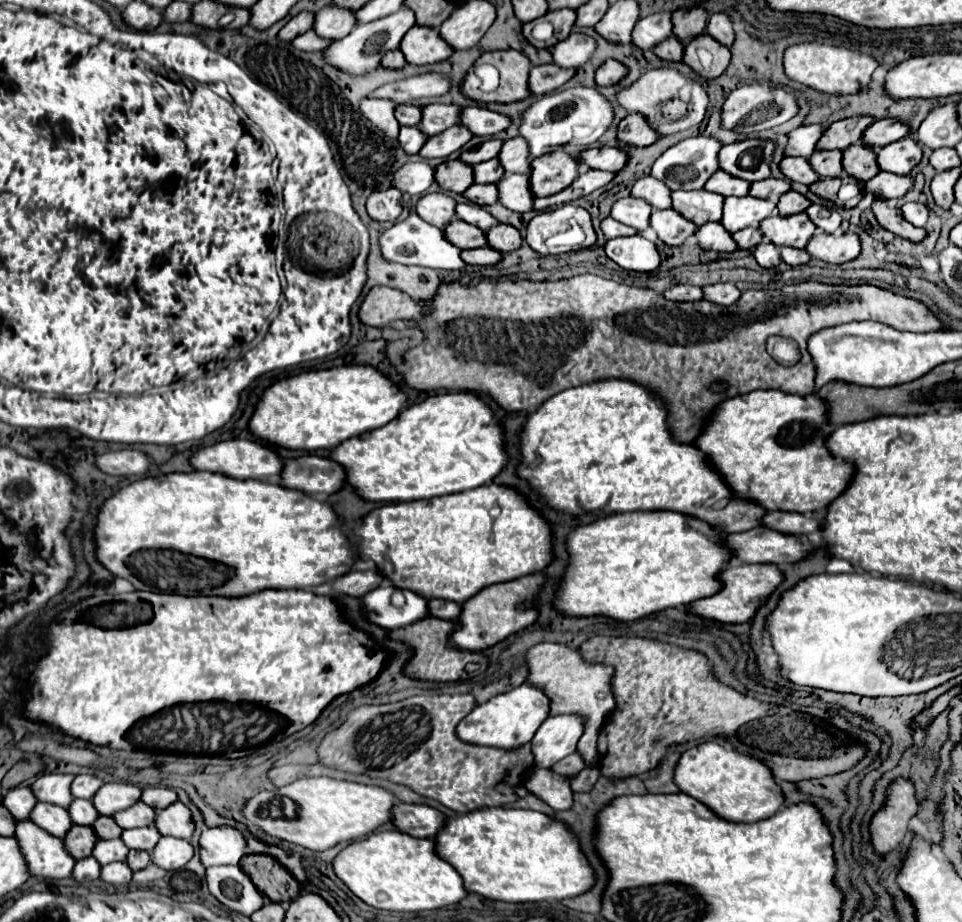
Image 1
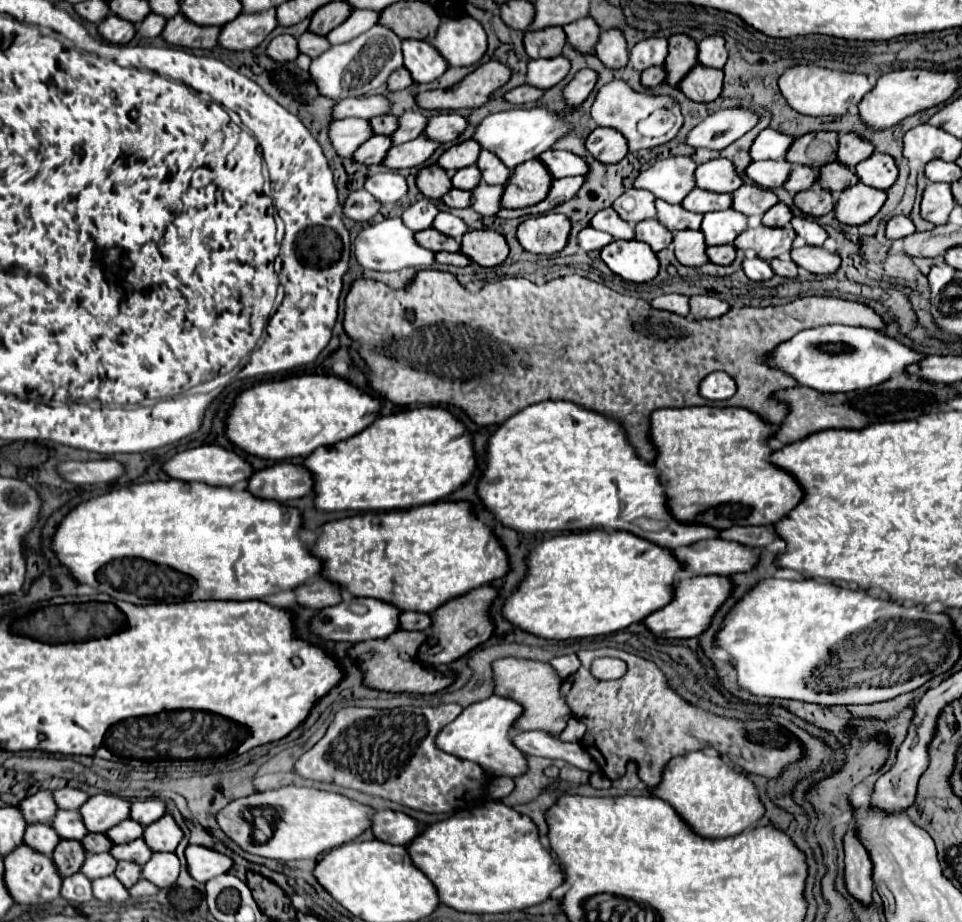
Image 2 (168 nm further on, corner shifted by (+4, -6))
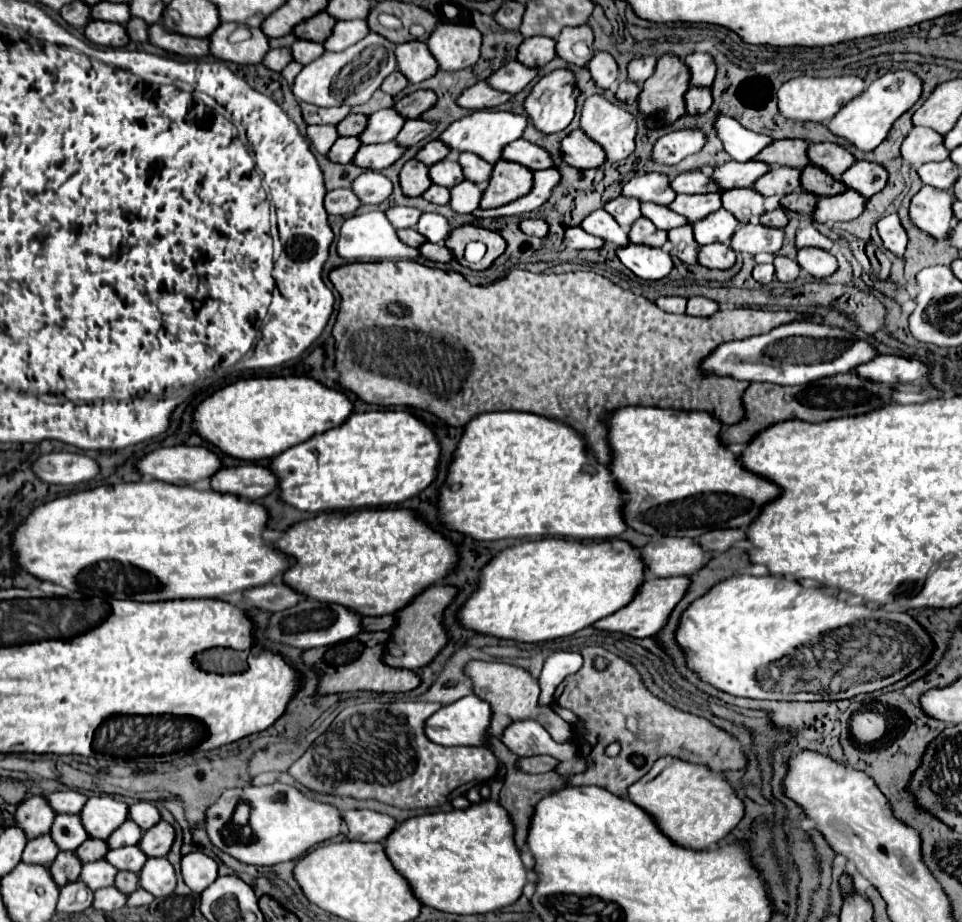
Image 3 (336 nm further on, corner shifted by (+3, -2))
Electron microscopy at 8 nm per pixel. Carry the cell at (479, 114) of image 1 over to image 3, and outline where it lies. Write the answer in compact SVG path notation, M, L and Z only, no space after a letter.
M410 118L410 120L406 120L406 126L398 134L396 142L402 146L412 146L412 144L418 144L424 138L432 136L434 130L436 130L436 122L428 122L422 118Z

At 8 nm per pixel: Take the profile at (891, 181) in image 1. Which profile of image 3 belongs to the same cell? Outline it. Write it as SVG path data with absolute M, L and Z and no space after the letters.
M846 190L830 198L820 198L814 210L814 222L832 226L836 222L854 220L866 210L866 204L868 204L868 198L864 198L856 190Z

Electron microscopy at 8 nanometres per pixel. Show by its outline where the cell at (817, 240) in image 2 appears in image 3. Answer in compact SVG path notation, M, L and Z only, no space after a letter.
M814 224L798 228L796 242L798 242L798 248L806 248L806 246L814 246L814 248L822 248L822 250L832 248L832 240L828 236L824 236L822 232L818 232L818 228Z

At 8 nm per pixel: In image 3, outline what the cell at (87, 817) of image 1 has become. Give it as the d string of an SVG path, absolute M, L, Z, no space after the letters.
M56 814L50 834L60 850L76 850L88 838L76 814Z

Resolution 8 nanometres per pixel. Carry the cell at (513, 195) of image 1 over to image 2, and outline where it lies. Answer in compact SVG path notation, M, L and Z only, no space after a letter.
M479 182L479 186L471 190L473 202L469 204L469 208L473 208L481 216L495 216L499 210L501 192L503 192L501 186L489 186L485 182Z

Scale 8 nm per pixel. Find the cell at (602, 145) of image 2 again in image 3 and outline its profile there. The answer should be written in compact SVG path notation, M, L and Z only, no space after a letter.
M578 128L562 140L562 152L564 160L576 168L598 168L608 160L604 148Z

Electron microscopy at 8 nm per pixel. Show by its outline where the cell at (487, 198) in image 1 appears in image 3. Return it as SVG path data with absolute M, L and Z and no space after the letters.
M430 186L424 194L424 198L428 202L434 202L434 204L448 204L450 202L450 190L444 188L444 186Z

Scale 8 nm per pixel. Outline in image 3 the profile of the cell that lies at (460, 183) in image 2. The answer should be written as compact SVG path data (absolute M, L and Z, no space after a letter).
M446 158L446 160L430 166L430 180L438 186L452 188L452 186L456 186L458 182L464 180L464 172L462 172L462 166L456 160Z

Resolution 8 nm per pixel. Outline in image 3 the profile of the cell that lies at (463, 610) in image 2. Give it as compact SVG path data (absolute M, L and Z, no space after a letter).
M436 584L436 586L430 586L428 590L424 590L418 598L414 598L414 602L410 602L410 606L406 606L406 610L400 610L396 614L398 628L392 632L392 640L390 640L394 656L390 656L390 642L388 642L384 662L388 666L408 668L408 670L418 670L418 668L428 666L450 640L448 630L444 628L444 610L452 604L456 594L458 594L456 586Z

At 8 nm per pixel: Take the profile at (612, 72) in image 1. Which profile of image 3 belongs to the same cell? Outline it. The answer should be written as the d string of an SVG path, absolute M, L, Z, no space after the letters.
M562 68L540 78L526 98L524 108L530 122L540 132L560 132L564 130L576 112L576 76L572 70Z

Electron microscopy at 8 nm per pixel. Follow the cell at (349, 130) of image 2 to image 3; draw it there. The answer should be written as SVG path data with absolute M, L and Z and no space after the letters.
M318 124L308 126L308 140L320 154L328 154L332 144L338 140L338 126L336 124Z

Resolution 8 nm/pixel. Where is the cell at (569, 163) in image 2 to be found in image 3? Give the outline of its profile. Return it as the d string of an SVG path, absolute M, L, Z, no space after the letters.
M520 138L518 142L512 142L510 146L506 146L506 158L504 160L512 160L518 162L530 170L546 170L546 168L554 168L554 160L552 156L538 144L532 144L524 138Z

